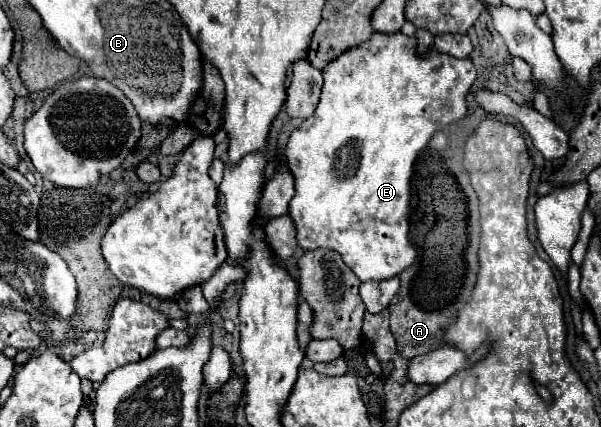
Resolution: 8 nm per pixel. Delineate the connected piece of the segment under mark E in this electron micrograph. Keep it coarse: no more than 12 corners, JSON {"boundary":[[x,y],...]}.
{"boundary":[[373,34],[289,136],[289,216],[361,282],[415,262],[413,162],[469,58]]}

